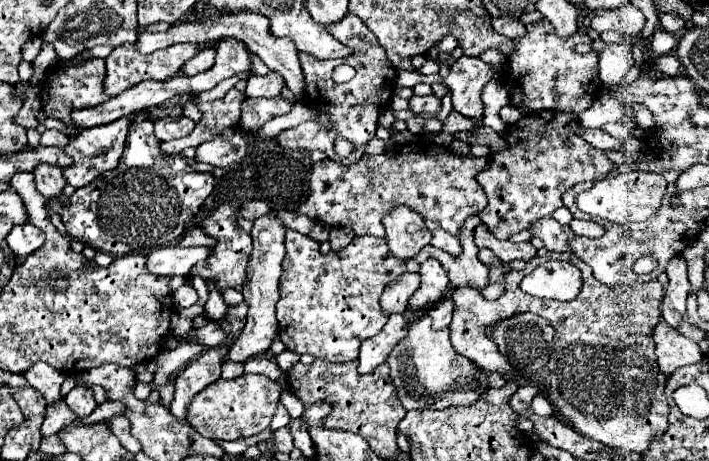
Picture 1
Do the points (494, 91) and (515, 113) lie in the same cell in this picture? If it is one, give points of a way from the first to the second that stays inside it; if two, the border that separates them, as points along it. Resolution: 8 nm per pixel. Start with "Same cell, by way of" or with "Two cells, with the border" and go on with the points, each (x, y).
Two cells, with the border (508, 125), (502, 121), (499, 113), (503, 107), (510, 105)

